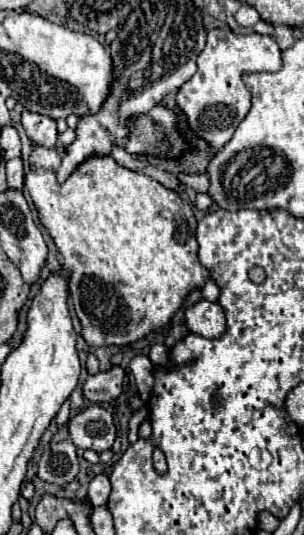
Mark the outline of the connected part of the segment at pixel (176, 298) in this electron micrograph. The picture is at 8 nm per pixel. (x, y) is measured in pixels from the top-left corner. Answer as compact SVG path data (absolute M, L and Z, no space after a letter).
M33 144L29 154L29 172L25 186L39 212L41 224L59 248L63 270L69 276L69 292L75 312L83 326L83 338L89 346L125 346L147 332L165 326L179 310L185 296L209 278L209 272L197 260L195 216L191 204L177 192L167 190L157 180L119 166L111 156L87 158L63 182L57 182L57 166L61 164L63 146L51 150Z

